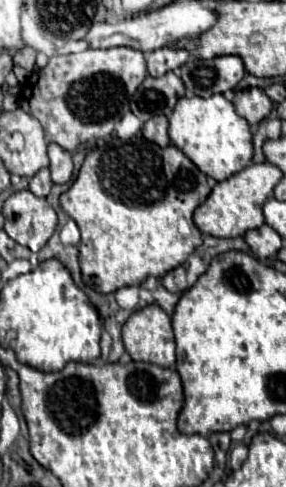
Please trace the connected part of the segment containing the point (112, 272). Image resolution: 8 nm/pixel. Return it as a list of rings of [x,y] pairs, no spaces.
[[[135,136],[135,138],[131,138],[131,140],[119,140],[119,138],[115,138],[113,142],[103,144],[103,146],[95,148],[95,150],[91,150],[91,152],[87,154],[87,158],[85,158],[85,162],[83,162],[83,166],[81,166],[81,170],[79,170],[79,176],[77,176],[77,180],[73,182],[73,186],[71,186],[65,194],[61,194],[61,208],[77,222],[77,226],[79,226],[79,230],[81,230],[79,264],[81,264],[83,282],[85,282],[87,286],[91,286],[93,290],[101,292],[101,294],[109,294],[109,292],[115,292],[115,290],[119,290],[119,288],[123,288],[123,286],[141,286],[149,276],[161,278],[161,276],[165,276],[167,272],[171,272],[173,268],[183,266],[183,264],[187,262],[189,254],[193,254],[193,252],[203,244],[201,232],[197,230],[197,226],[195,226],[195,222],[193,222],[193,212],[195,212],[195,208],[197,208],[201,202],[205,202],[205,198],[209,196],[209,192],[211,192],[211,186],[209,186],[209,182],[207,182],[207,176],[205,176],[179,148],[175,148],[173,144],[167,146],[167,148],[159,148],[157,144],[153,144],[153,142],[145,140],[145,138],[137,138],[137,136]]]

